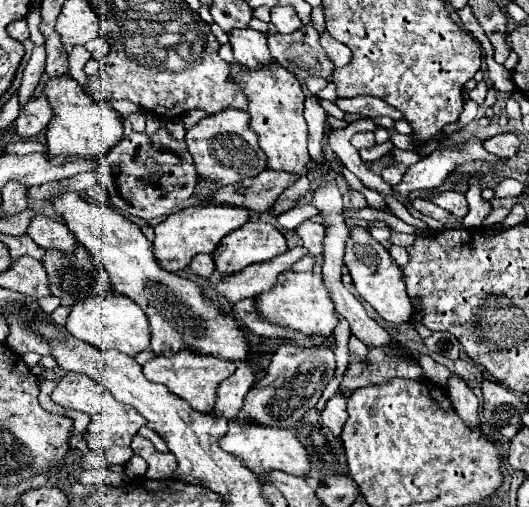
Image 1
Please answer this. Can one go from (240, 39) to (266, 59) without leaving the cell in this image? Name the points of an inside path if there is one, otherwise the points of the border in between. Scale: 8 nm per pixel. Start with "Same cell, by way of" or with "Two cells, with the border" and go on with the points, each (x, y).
Same cell, by way of (253, 47)

